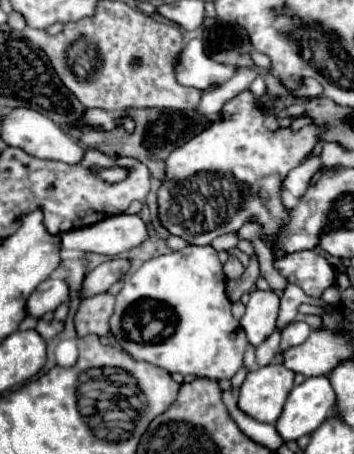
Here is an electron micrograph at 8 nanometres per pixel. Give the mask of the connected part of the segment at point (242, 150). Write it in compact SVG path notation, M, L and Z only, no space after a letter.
M248 90L230 100L230 104L222 108L220 120L206 128L206 132L194 136L182 148L176 148L166 160L166 180L158 190L160 220L170 234L182 236L188 244L206 246L220 234L236 232L250 218L254 218L260 226L270 224L270 228L278 228L278 224L282 224L282 180L304 156L312 152L318 142L318 128L304 126L300 132L292 132L290 128L268 132L262 124L264 114L258 110L254 100L256 96Z

